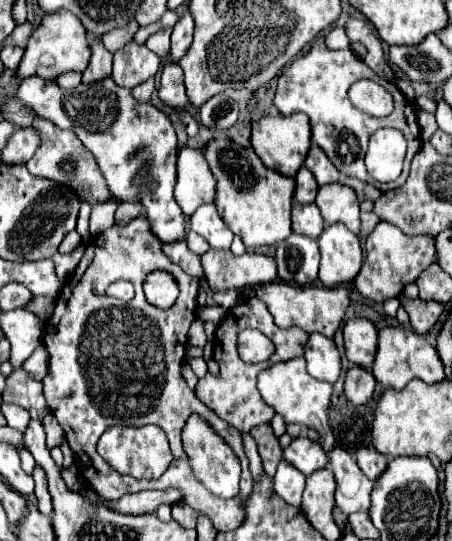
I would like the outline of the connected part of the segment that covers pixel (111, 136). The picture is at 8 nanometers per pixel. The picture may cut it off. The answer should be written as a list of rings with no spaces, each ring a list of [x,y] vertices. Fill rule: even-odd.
[[[31,75],[21,81],[17,97],[37,115],[57,123],[61,129],[71,129],[95,155],[109,191],[121,201],[143,205],[153,233],[163,243],[185,239],[183,211],[173,197],[177,137],[169,117],[161,109],[153,103],[137,101],[131,89],[117,85],[111,77],[97,83],[81,83],[75,89],[63,89],[55,79]],[[143,169],[147,169],[147,173],[143,175],[141,185],[135,185],[133,179],[141,175]],[[149,185],[155,185],[153,193],[145,191]]]

